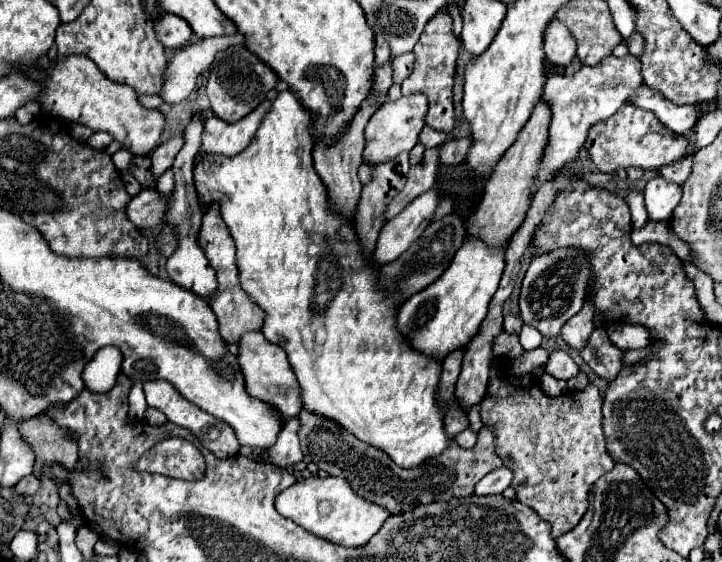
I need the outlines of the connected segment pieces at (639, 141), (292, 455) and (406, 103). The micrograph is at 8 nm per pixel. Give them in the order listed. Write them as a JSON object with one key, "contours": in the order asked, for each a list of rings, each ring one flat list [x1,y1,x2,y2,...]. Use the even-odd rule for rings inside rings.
{"contours":[[[623,105,619,113,609,117,607,121,599,121,587,133,585,149,595,163,595,167,603,173,617,171,619,167,641,167,641,169,657,169,665,167,673,161,679,161,687,155,687,139,671,133,659,119,645,109,635,105]],[[289,419,283,425,283,431,277,437,277,443,269,449,269,451,259,451,259,449,251,449,251,447,241,447,241,455,257,459,257,461,271,461,275,465,287,467,291,465,291,461,301,461,303,459,303,451,299,445,299,421,297,419]],[[423,93,407,95,397,101,385,101,369,119,365,129,365,151,363,161,367,165,389,161,391,157,397,157,403,151,411,151,419,143,419,133,425,127,425,115,427,115,427,97]]]}

